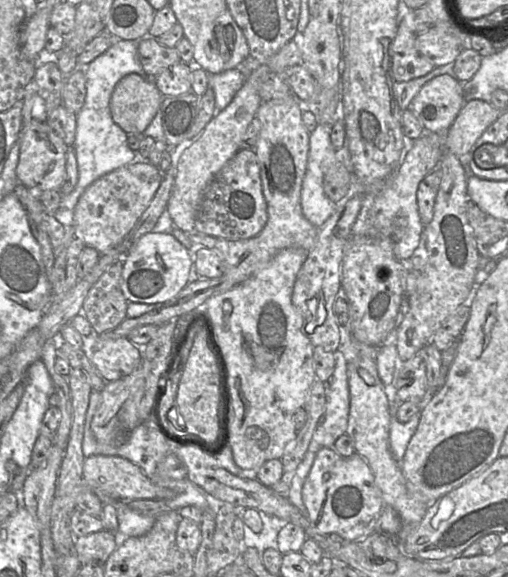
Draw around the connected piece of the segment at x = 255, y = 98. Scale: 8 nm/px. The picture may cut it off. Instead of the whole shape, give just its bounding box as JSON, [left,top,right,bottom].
[167,40,301,232]

